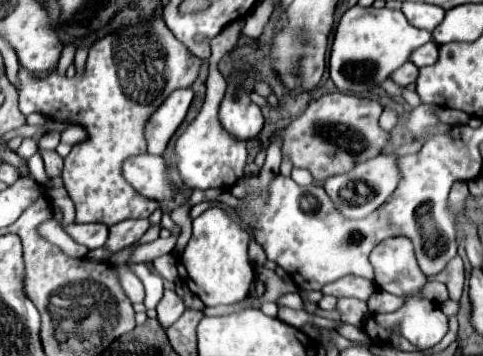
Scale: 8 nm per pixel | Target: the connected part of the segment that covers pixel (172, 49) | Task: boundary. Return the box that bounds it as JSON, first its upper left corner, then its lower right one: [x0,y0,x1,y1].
[17,17,203,227]

